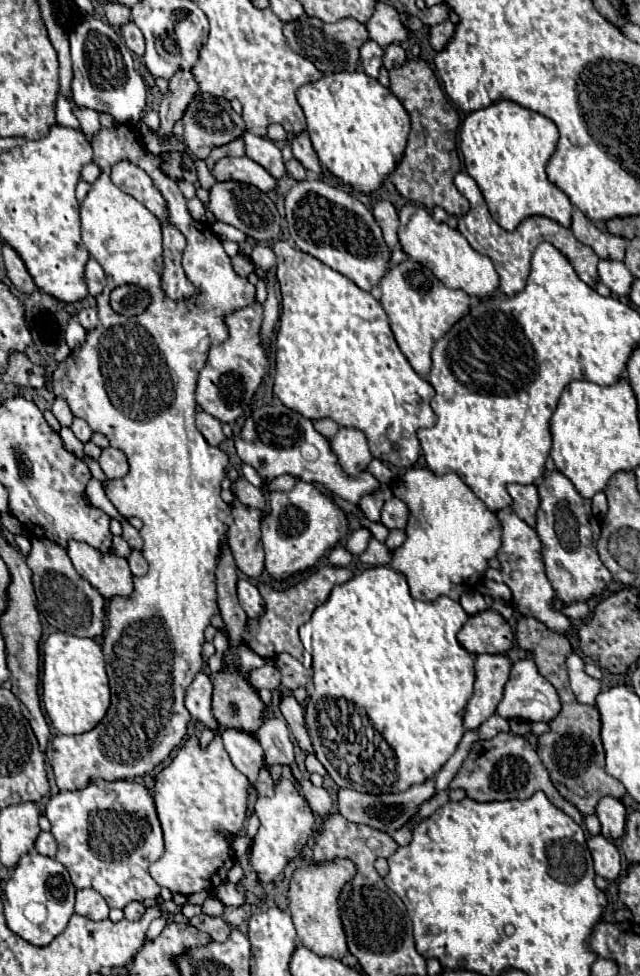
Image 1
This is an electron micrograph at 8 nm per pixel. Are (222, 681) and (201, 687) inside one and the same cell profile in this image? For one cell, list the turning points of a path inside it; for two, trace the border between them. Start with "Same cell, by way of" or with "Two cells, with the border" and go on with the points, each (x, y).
Two cells, with the border (209, 673), (209, 676), (213, 684), (212, 714), (215, 718), (215, 721), (217, 721), (218, 723), (217, 730)

